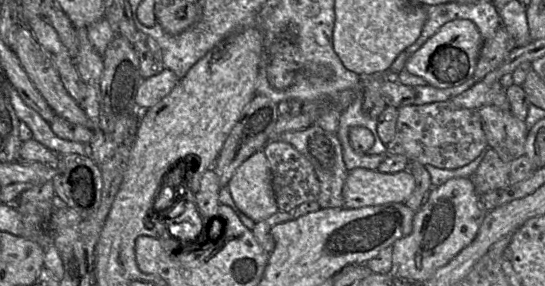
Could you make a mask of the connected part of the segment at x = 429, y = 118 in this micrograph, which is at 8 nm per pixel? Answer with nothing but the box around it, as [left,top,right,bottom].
[386,100,487,169]

